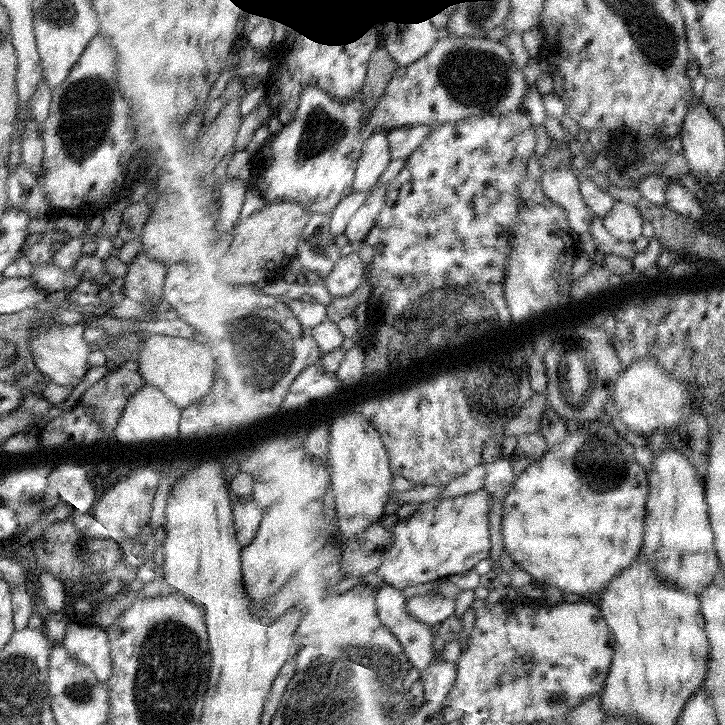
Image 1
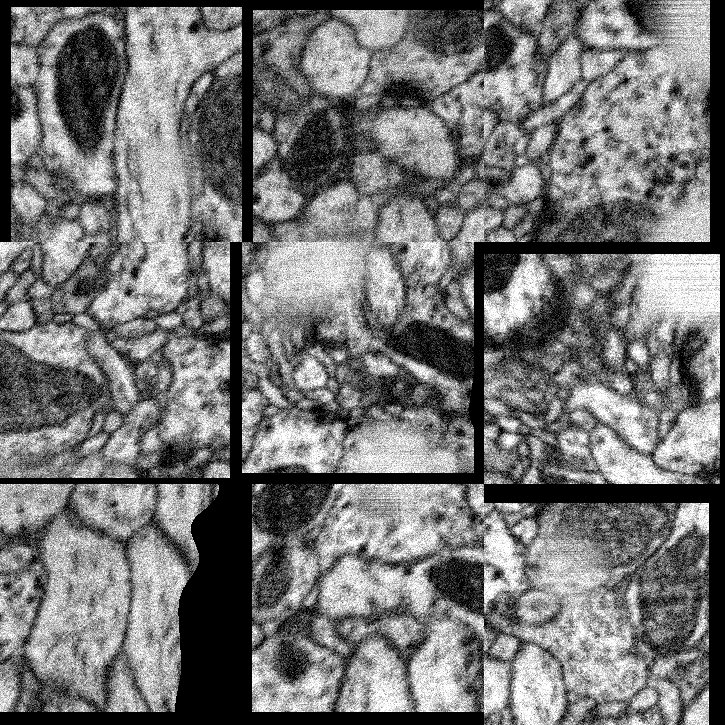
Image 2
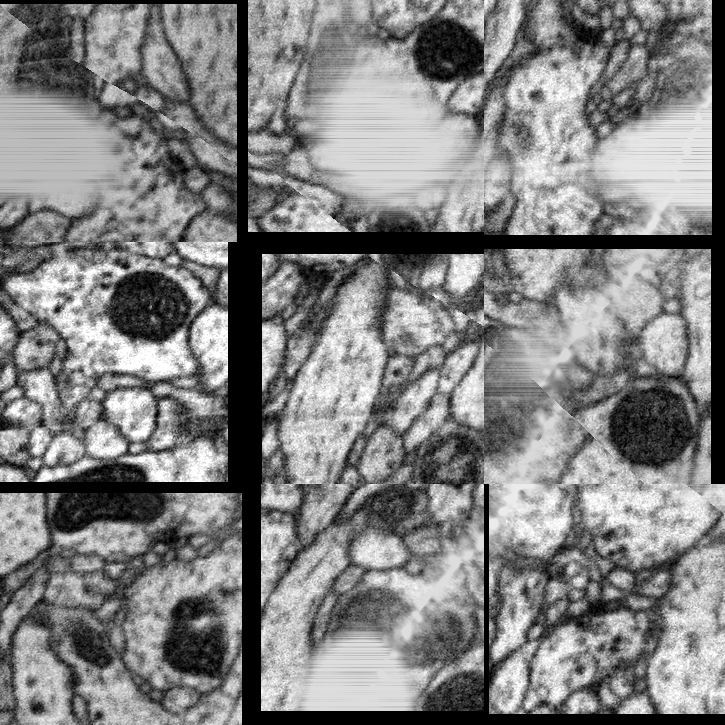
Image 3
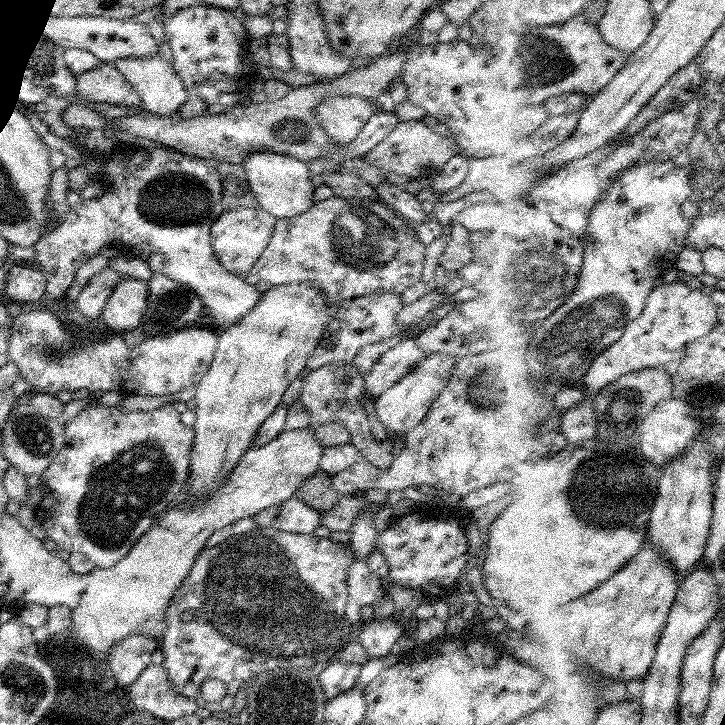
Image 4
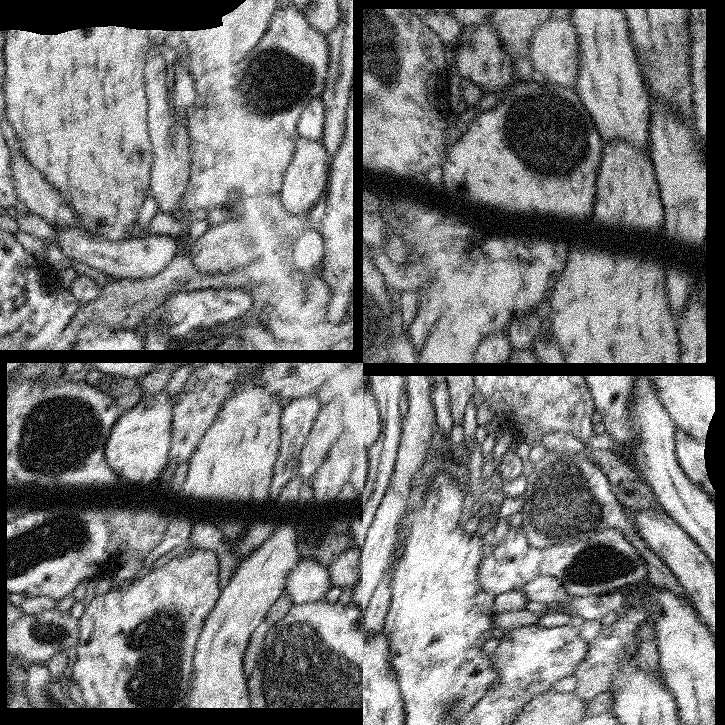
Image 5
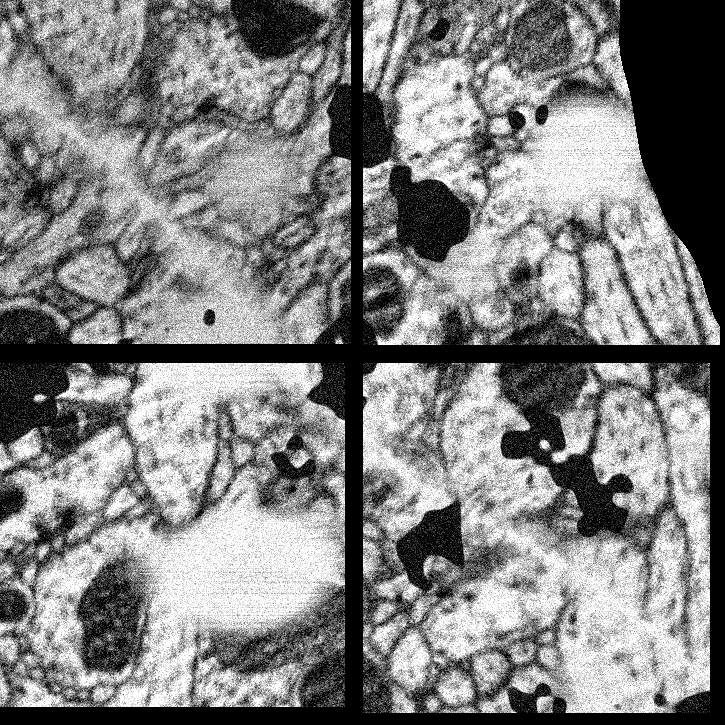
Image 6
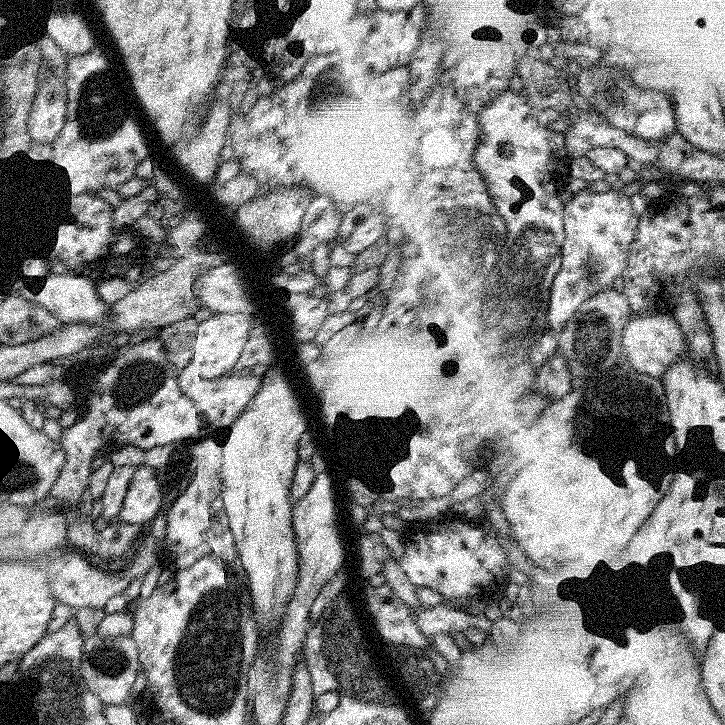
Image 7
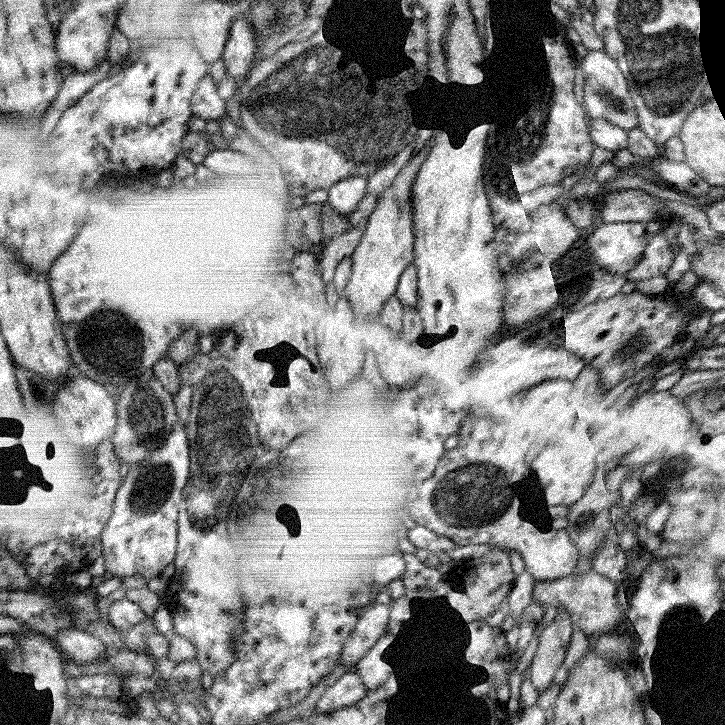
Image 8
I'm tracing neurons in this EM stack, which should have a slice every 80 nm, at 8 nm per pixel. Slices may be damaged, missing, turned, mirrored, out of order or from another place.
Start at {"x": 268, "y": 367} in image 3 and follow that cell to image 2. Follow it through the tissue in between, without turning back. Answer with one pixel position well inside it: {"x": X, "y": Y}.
{"x": 334, "y": 63}

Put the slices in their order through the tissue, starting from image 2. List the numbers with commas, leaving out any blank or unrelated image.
2, 1, 8, 7, 4, 6, 5, 3

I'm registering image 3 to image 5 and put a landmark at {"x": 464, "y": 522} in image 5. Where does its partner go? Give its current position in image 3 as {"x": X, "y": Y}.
{"x": 591, "y": 101}

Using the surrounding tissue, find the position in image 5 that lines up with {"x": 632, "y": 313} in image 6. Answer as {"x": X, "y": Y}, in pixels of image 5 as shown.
{"x": 635, "y": 91}

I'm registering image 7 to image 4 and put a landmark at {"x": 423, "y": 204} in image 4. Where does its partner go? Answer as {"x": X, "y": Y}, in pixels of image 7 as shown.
{"x": 293, "y": 272}

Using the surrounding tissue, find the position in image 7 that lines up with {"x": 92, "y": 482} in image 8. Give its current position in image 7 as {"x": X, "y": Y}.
{"x": 655, "y": 284}

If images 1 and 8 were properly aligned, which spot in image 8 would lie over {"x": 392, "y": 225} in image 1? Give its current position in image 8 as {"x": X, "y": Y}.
{"x": 342, "y": 613}

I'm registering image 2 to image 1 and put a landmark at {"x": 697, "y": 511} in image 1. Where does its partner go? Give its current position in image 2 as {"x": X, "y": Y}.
{"x": 394, "y": 677}

